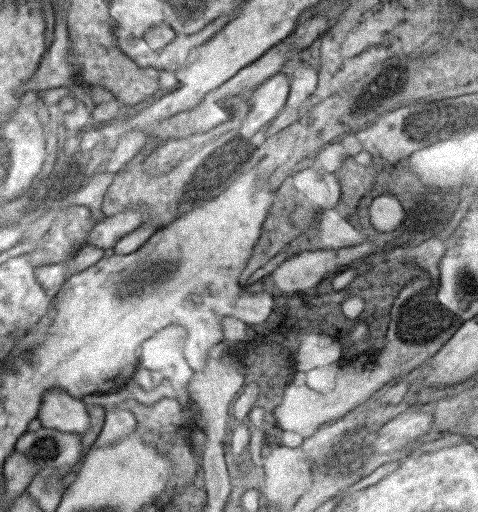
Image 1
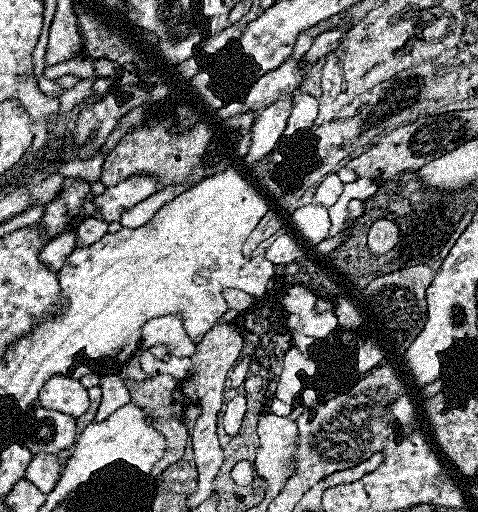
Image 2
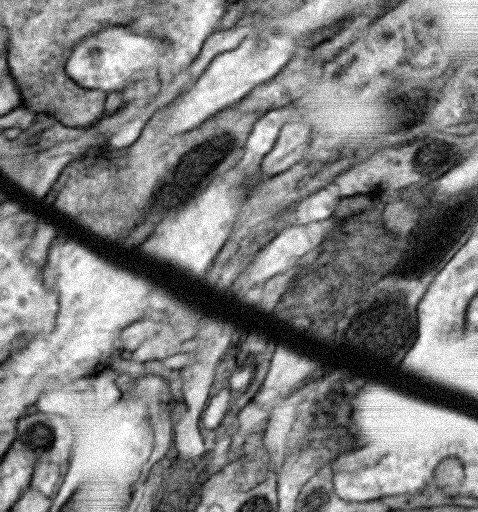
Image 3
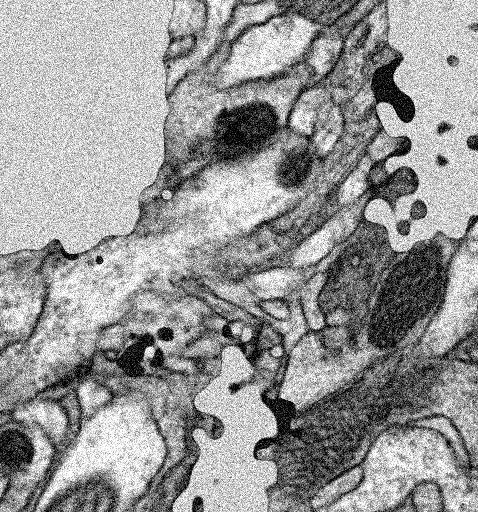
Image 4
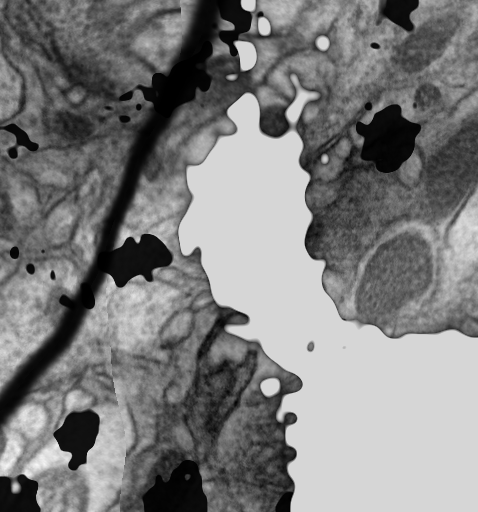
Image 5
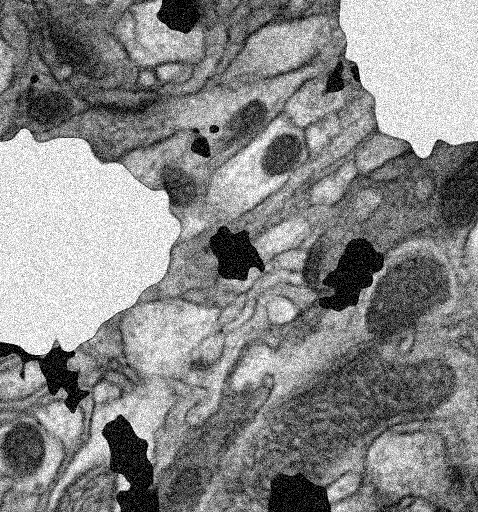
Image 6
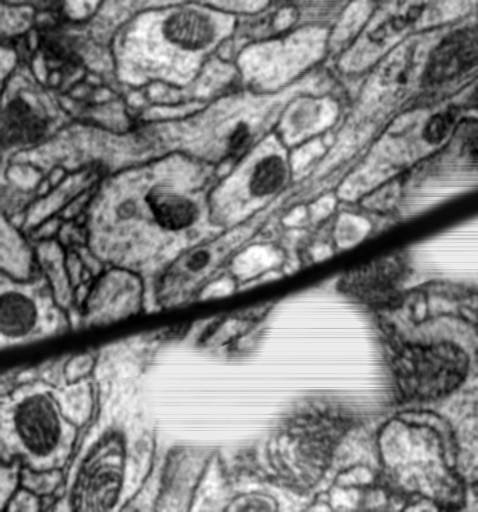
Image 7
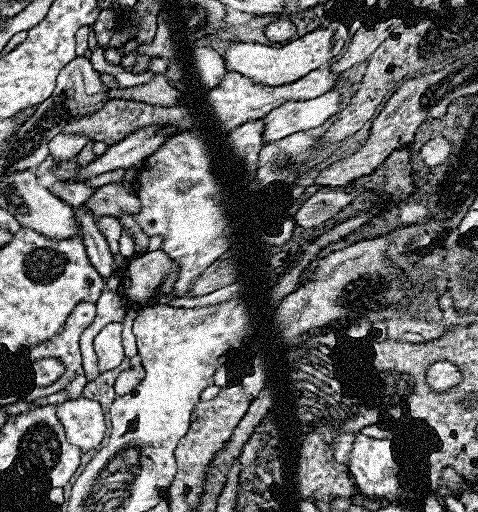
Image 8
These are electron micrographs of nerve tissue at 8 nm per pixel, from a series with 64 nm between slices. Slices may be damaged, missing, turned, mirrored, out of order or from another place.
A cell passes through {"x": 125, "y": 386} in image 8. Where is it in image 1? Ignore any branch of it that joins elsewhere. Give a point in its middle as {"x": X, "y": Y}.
{"x": 121, "y": 425}

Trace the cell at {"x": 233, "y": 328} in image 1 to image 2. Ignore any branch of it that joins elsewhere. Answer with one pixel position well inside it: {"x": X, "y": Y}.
{"x": 236, "y": 299}

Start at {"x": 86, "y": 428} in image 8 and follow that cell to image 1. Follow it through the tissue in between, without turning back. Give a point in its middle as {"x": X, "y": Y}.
{"x": 59, "y": 410}

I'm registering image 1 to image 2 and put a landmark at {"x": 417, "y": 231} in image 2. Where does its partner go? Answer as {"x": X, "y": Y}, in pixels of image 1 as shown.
{"x": 419, "y": 210}

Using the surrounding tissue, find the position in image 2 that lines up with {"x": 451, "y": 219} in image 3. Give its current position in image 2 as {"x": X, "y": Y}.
{"x": 447, "y": 204}

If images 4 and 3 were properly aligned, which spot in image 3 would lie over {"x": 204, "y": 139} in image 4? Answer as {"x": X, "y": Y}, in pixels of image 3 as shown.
{"x": 164, "y": 184}

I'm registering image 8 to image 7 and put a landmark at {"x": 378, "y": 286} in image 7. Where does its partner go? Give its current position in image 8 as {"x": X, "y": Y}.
{"x": 372, "y": 311}

